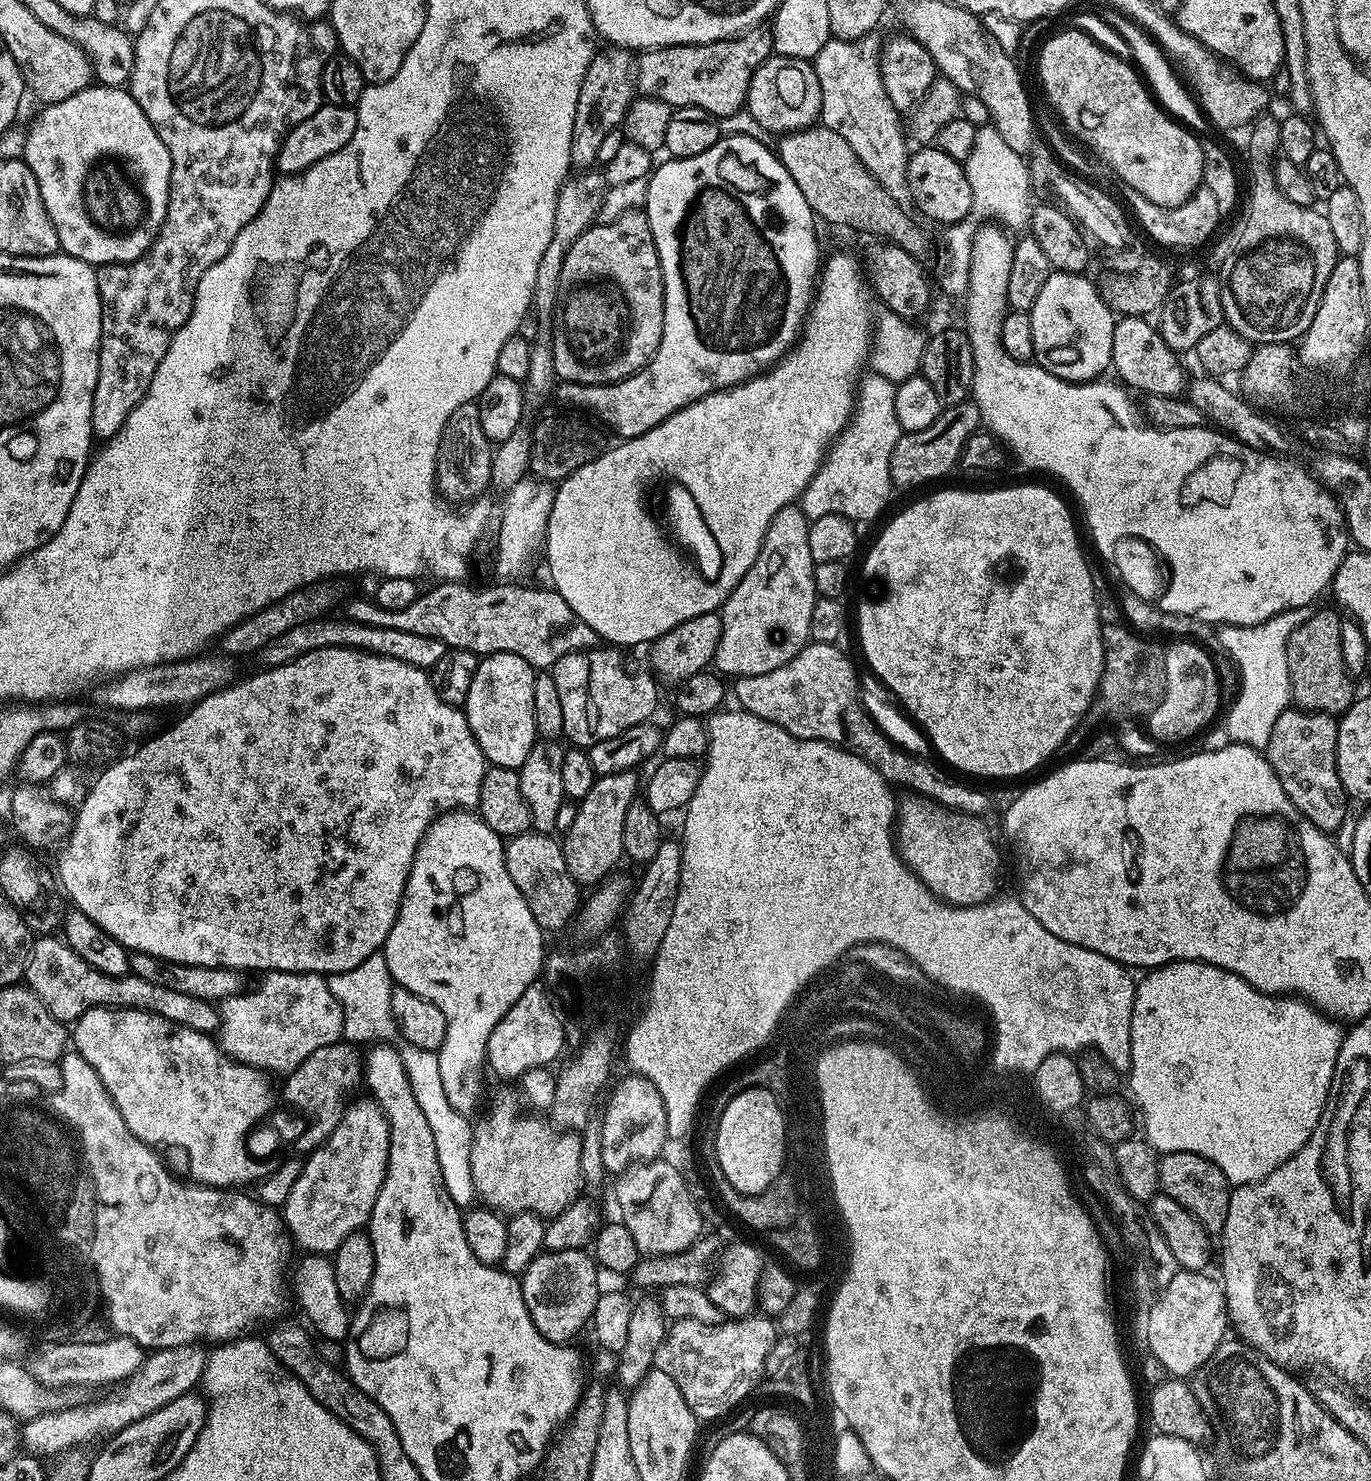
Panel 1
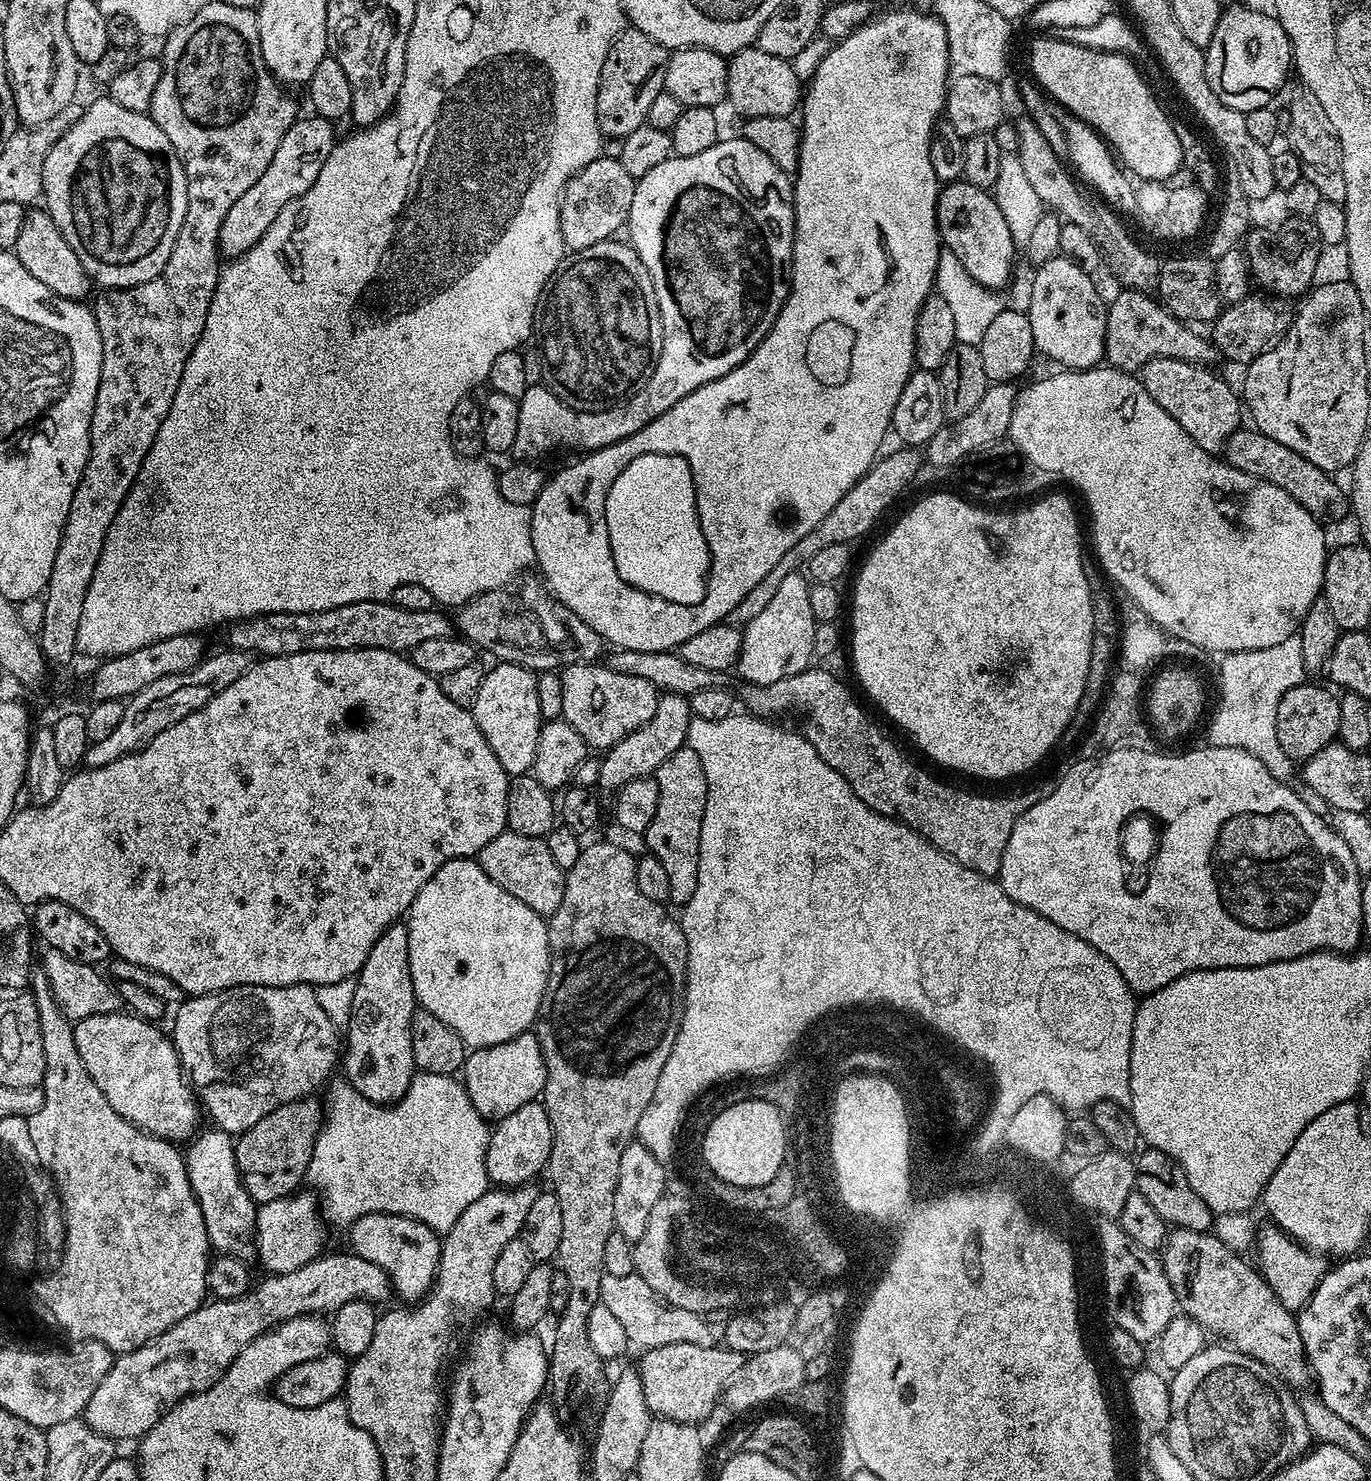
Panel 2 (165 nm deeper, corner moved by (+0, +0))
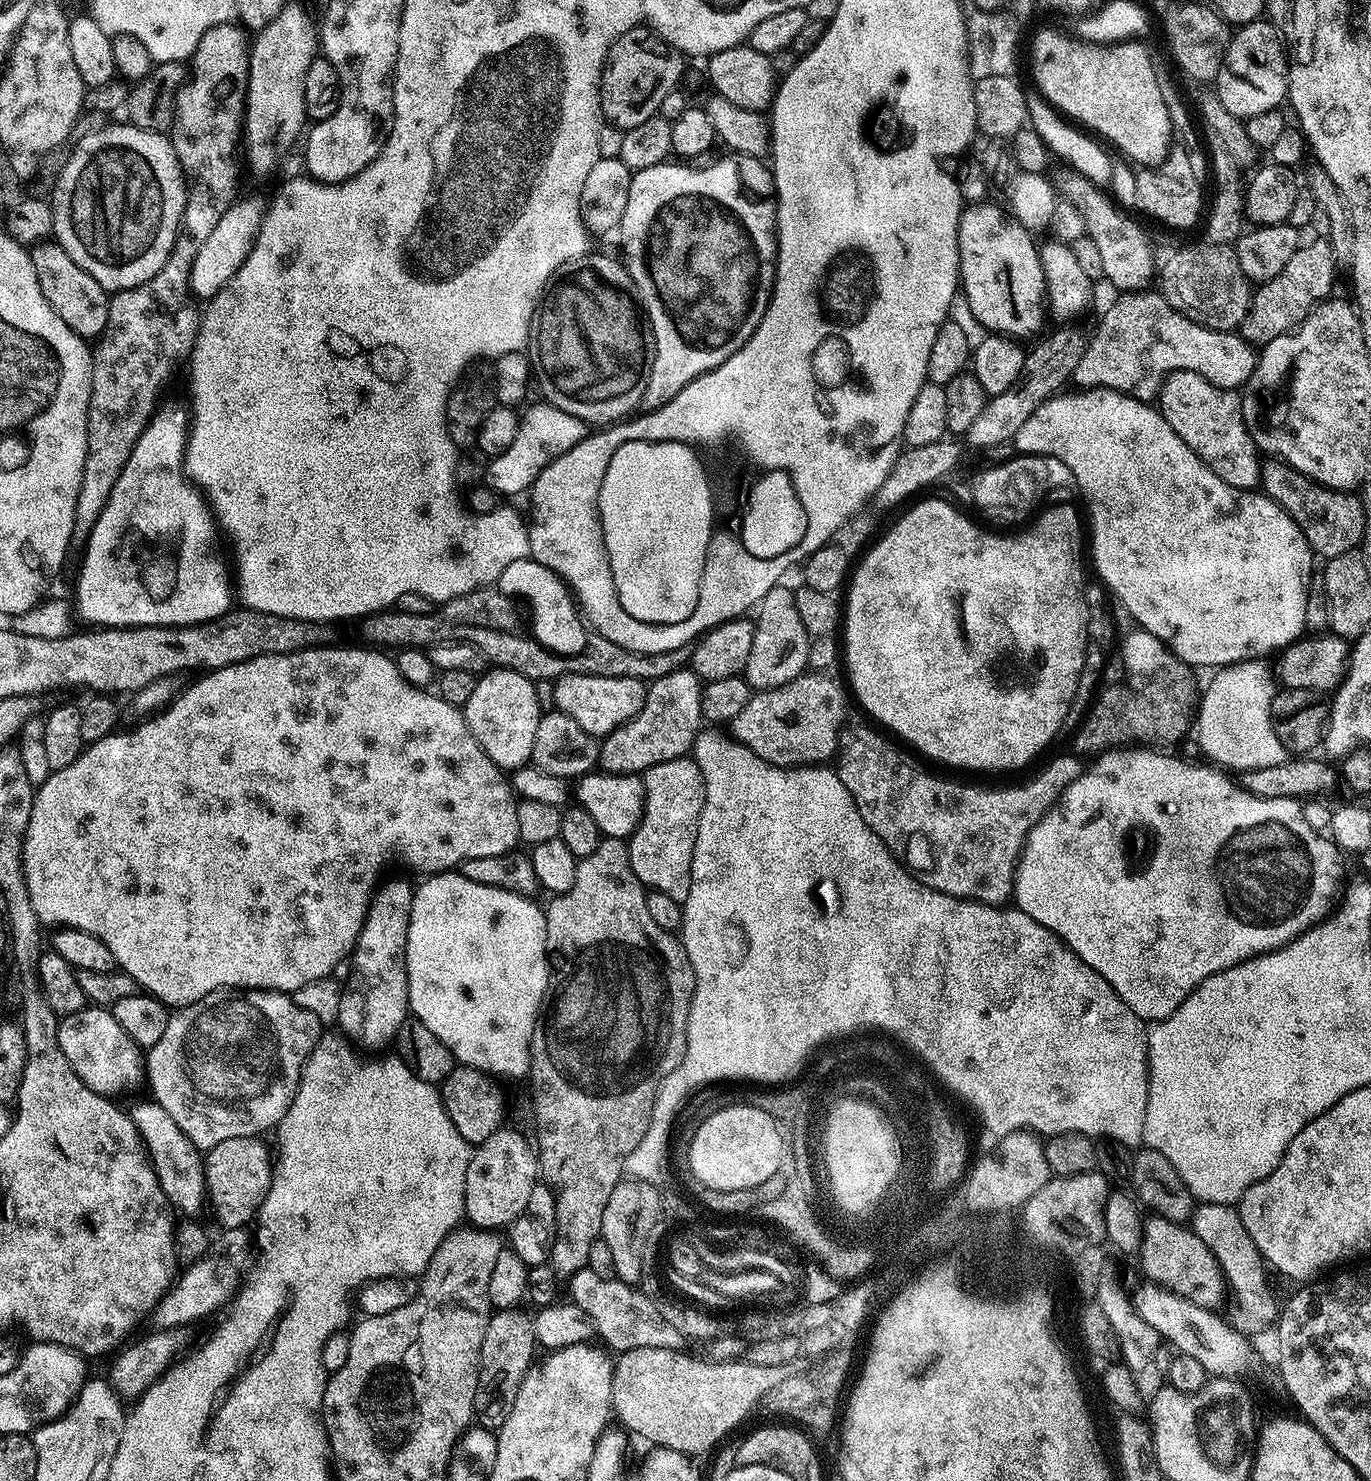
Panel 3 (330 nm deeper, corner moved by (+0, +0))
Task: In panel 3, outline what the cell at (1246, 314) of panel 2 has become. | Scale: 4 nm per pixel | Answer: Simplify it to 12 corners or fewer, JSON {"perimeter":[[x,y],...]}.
{"perimeter":[[1327,239],[1301,243],[1252,293],[1238,332],[1263,346],[1333,295]]}

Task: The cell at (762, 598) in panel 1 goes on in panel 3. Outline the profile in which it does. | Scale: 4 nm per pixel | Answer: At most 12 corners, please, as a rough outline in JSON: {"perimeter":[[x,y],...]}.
{"perimeter":[[795,591],[760,599],[742,673],[753,690],[805,675],[810,637]]}

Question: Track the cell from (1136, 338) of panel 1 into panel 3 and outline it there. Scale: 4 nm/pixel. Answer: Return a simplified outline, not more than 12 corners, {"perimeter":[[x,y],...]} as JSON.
{"perimeter":[[1182,370],[1164,420],[1222,482],[1261,483],[1239,391]]}

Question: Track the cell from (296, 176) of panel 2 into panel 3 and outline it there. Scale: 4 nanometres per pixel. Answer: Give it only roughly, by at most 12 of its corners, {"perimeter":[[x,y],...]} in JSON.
{"perimeter":[[233,203],[194,258],[188,279],[211,302],[246,262],[265,209]]}

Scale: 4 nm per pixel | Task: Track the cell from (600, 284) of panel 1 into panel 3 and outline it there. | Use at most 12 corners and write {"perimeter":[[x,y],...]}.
{"perimeter":[[617,257],[569,260],[534,324],[547,403],[641,407],[650,344]]}

